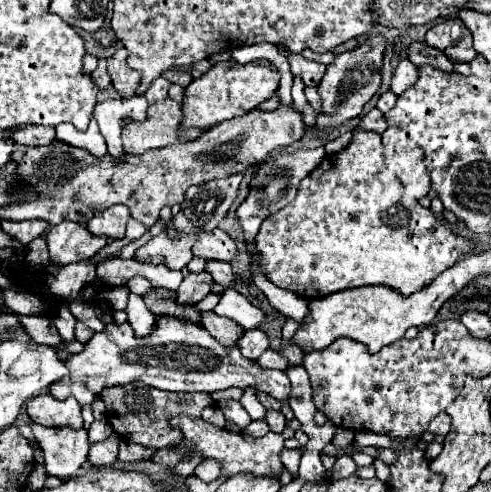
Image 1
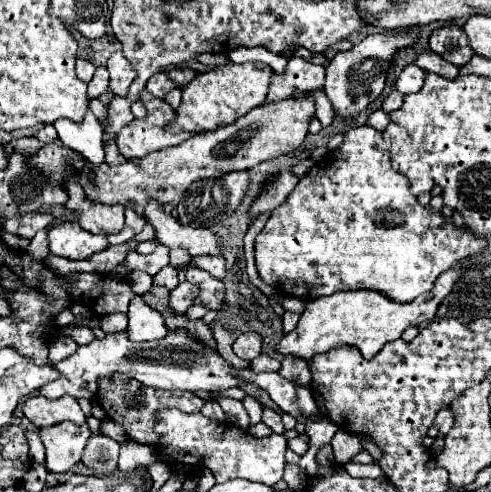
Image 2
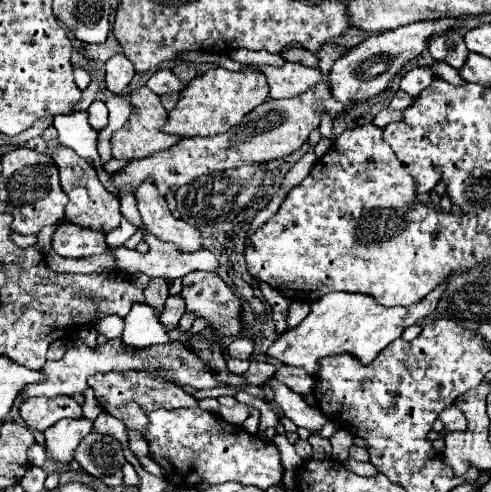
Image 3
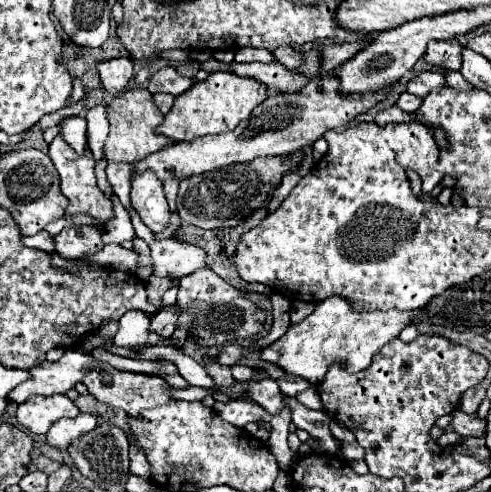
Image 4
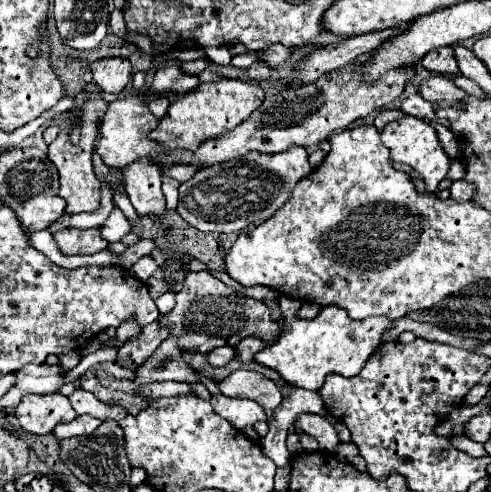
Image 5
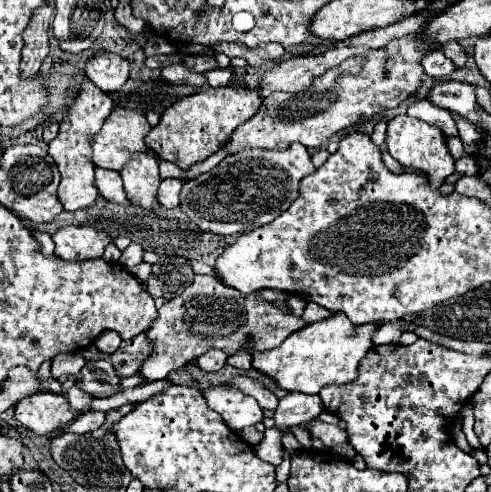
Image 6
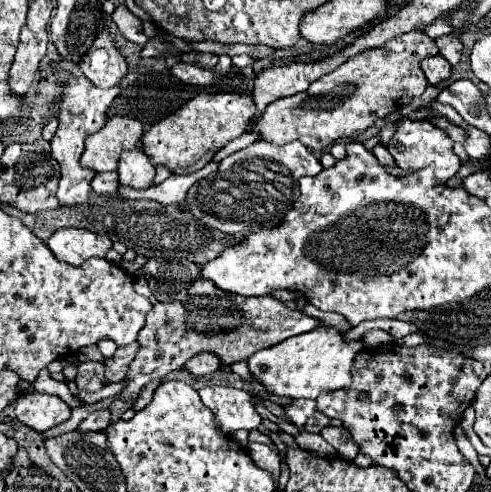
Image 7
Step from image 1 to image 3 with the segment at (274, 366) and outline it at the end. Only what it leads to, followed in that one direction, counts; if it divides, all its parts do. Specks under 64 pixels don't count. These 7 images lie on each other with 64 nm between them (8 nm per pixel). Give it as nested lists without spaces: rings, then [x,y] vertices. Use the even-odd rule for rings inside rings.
[[[250,362],[250,370],[246,372],[246,380],[252,386],[262,386],[272,376],[274,376],[274,366],[266,362]]]

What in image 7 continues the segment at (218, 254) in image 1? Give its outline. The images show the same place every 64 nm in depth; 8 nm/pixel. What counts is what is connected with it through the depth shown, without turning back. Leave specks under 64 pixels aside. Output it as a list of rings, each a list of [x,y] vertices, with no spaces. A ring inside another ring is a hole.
[[[124,150],[118,160],[118,176],[120,184],[126,184],[130,188],[150,188],[150,182],[154,178],[156,168],[144,156],[142,150]]]

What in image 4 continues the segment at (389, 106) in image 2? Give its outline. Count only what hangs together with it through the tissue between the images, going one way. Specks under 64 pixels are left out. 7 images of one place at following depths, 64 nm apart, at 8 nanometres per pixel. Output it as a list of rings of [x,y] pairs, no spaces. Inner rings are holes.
[[[404,92],[404,94],[398,98],[398,108],[402,108],[404,112],[410,112],[410,114],[414,114],[414,112],[420,108],[420,104],[422,104],[422,98],[412,96],[412,94],[408,94],[408,92]]]

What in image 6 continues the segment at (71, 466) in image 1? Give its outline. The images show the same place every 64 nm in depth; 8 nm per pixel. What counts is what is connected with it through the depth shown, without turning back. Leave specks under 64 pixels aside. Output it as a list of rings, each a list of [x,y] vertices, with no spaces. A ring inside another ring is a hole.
[[[84,412],[74,420],[74,424],[66,432],[76,432],[76,434],[86,434],[92,430],[98,430],[106,420],[104,412]]]

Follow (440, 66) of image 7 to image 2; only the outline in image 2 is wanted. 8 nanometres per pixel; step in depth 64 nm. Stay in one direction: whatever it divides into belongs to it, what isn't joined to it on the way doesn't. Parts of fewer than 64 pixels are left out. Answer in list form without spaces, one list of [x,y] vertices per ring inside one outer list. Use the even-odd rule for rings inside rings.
[[[446,24],[442,28],[436,28],[430,36],[430,50],[442,56],[444,60],[452,62],[454,66],[464,66],[472,58],[472,50],[468,48],[468,38],[464,36],[464,30],[460,30],[454,24]]]

